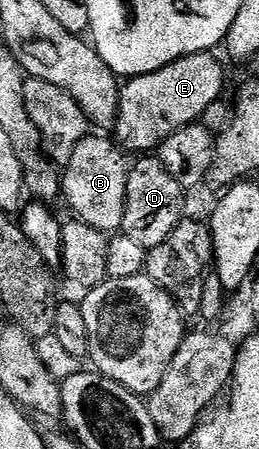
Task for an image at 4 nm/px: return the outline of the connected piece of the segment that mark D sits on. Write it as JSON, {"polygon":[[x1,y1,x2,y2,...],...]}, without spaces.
{"polygon":[[142,157,139,159,142,160,135,167,131,166,126,173,126,208,121,234,136,241,136,245,149,249,163,243,183,218,184,192,180,184,172,181,164,173,157,158]]}

